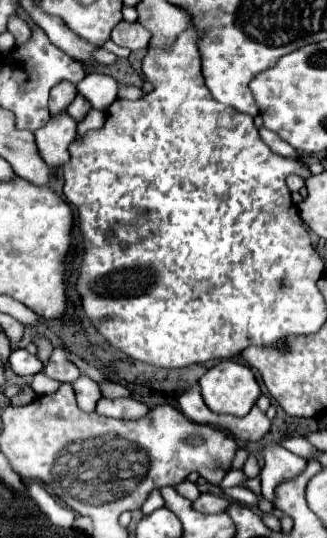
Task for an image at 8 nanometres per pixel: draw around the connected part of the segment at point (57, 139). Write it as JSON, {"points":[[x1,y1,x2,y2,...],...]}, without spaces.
{"points":[[62,113,60,117,52,117,46,127,34,133,34,137,38,153,48,167,60,167,70,159,68,147,76,139,76,121,72,121,68,113]]}

